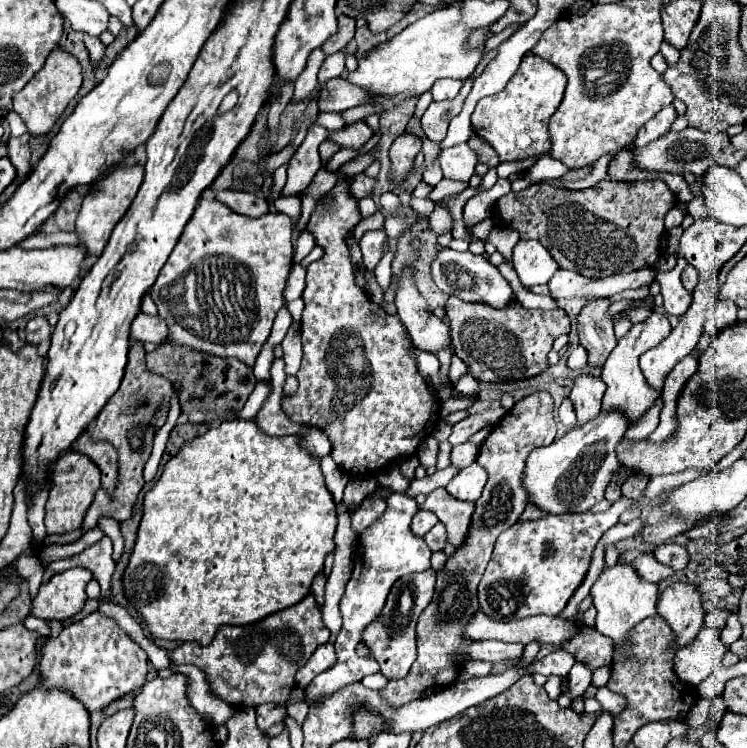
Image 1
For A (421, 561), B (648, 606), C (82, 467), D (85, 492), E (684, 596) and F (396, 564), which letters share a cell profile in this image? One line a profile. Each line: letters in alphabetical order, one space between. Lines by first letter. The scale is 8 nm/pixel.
A F
B
C D
E

